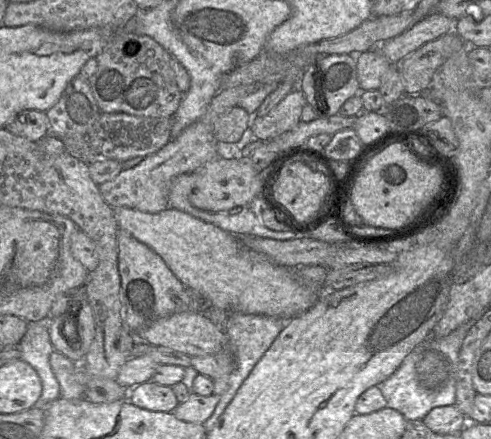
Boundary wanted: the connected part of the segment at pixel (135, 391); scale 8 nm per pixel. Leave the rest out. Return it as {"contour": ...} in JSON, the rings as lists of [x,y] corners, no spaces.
{"contour":[[[152,381],[133,387],[129,395],[133,405],[155,412],[173,412],[179,404],[170,386]]]}

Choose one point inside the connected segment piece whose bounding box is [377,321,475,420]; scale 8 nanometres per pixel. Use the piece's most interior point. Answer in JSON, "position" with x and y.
{"position":[426,379]}

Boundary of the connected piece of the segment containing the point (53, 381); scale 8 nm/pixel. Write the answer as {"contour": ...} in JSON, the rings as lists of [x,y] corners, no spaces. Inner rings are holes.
{"contour":[[[47,321],[29,322],[15,347],[20,351],[20,359],[31,365],[41,380],[41,395],[34,408],[44,409],[60,397],[59,384],[49,363],[50,354],[55,350],[49,338]]]}

